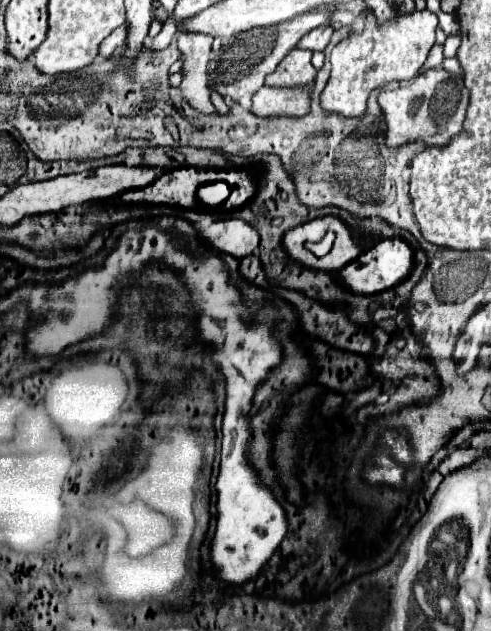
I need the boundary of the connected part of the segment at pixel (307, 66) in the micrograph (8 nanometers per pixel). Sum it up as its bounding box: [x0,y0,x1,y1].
[265,48,317,86]

